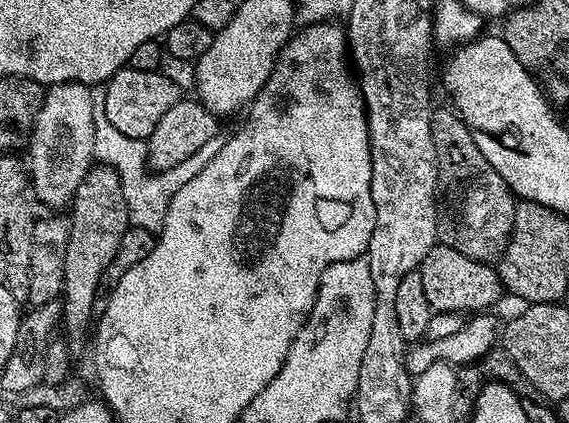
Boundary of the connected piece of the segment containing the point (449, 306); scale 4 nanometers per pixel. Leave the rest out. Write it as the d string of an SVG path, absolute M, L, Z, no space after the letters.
M435 244L428 256L424 256L416 273L424 283L424 293L428 295L431 311L437 313L458 313L466 316L471 312L486 312L504 294L498 271L491 263L472 260L464 256L464 252L456 252L456 248L451 246Z

